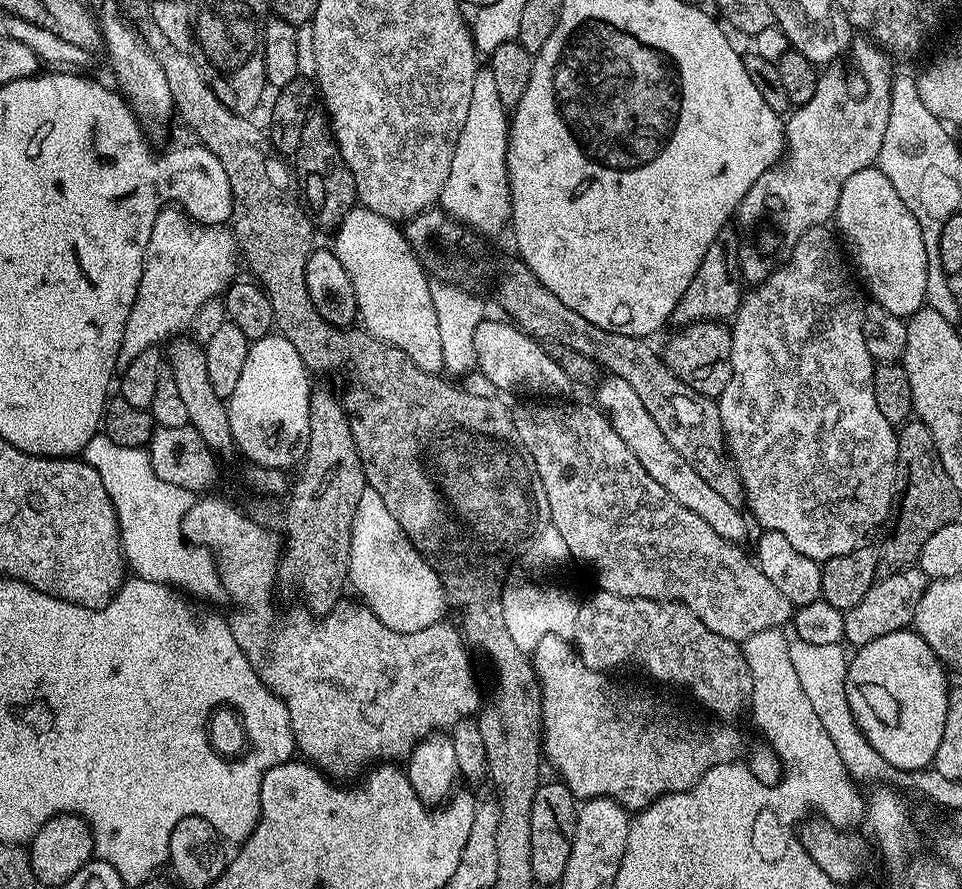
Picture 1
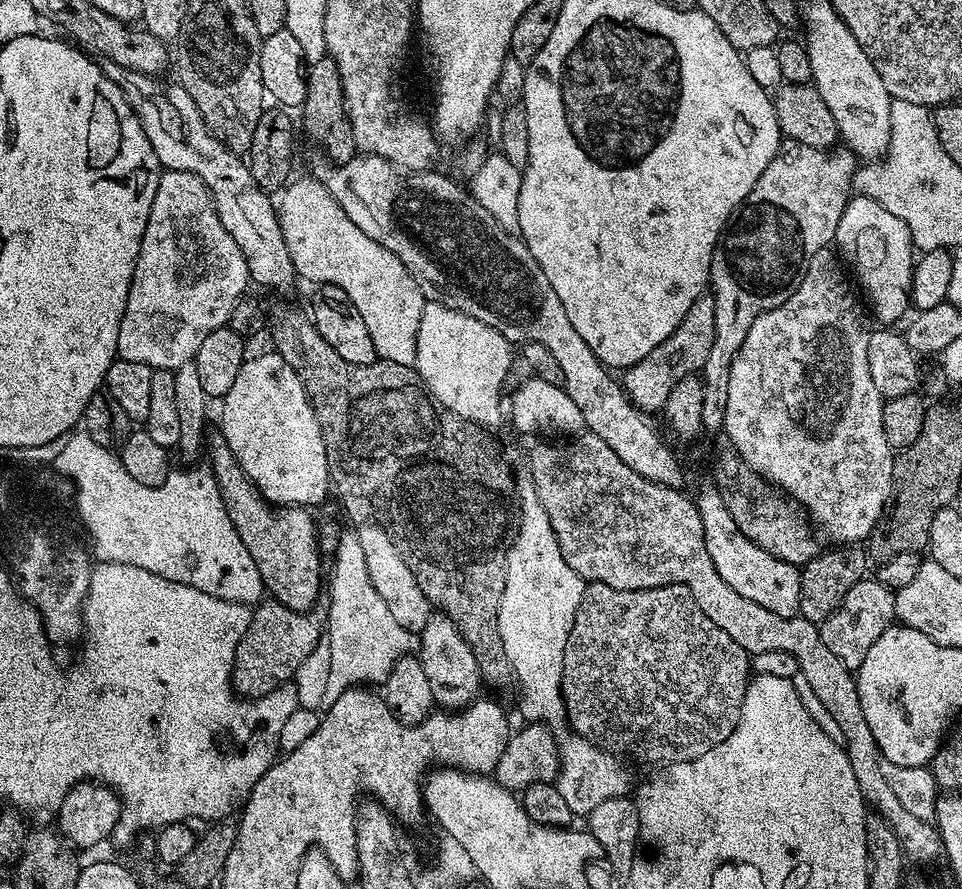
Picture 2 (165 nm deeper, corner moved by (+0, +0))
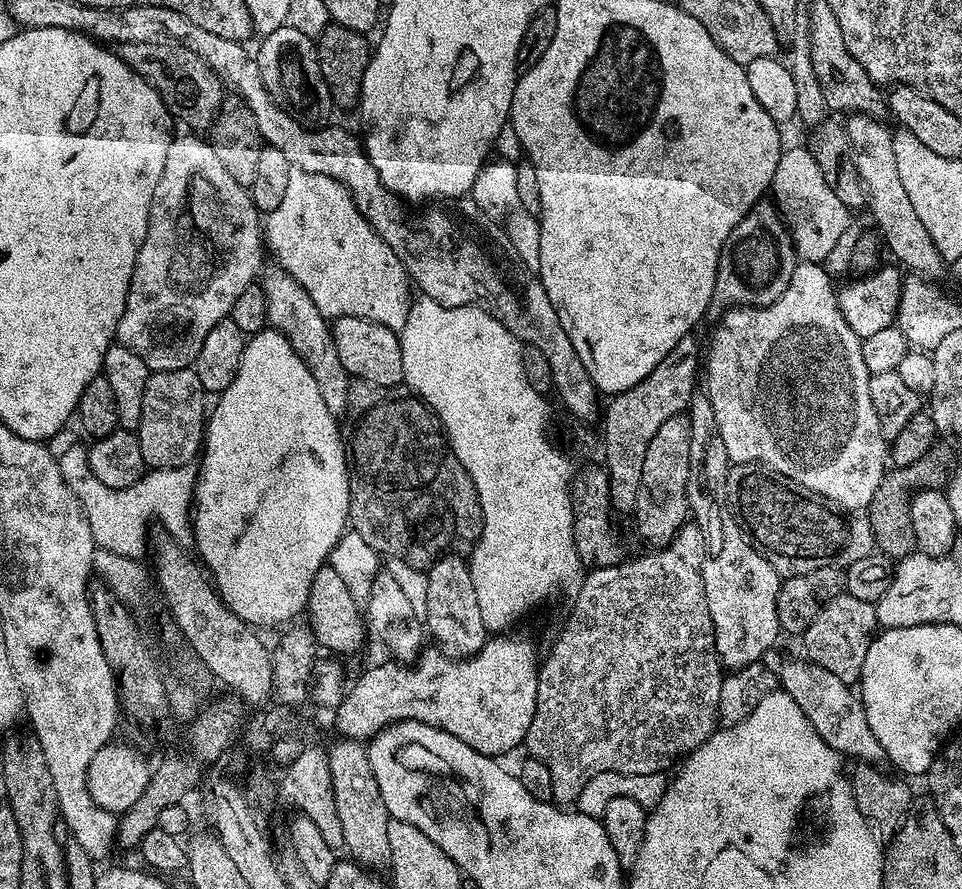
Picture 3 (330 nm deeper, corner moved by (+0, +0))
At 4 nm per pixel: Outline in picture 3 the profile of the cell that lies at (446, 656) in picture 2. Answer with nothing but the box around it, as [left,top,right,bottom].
[425,554,488,659]

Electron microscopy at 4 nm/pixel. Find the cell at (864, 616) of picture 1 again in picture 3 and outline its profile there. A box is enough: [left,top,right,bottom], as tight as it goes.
[802,594,877,686]

